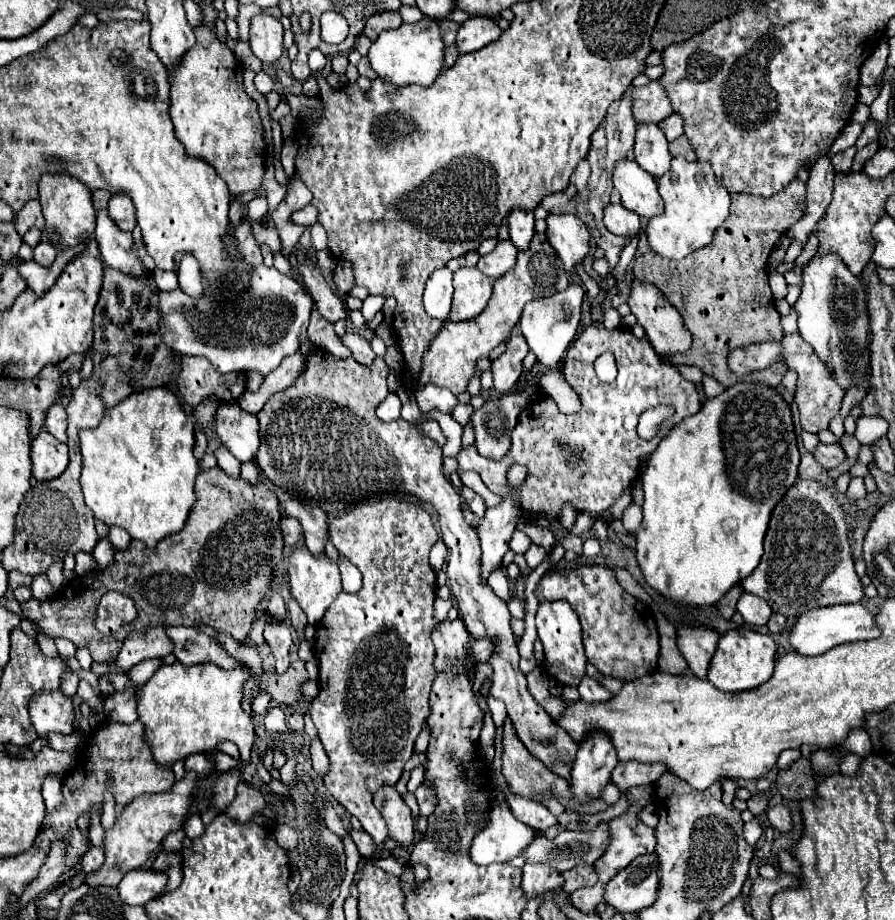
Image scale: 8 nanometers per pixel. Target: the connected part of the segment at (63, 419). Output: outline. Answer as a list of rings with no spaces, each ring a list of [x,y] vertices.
[[[53,404],[45,416],[45,430],[53,434],[59,442],[67,442],[67,414],[61,404]]]

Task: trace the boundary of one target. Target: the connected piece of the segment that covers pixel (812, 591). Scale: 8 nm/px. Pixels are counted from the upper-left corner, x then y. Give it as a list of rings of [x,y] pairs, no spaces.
[[[797,478],[773,508],[765,534],[765,552],[759,566],[741,580],[743,590],[765,598],[773,612],[787,618],[797,618],[821,606],[859,602],[863,586],[853,568],[847,532],[847,514],[833,492],[819,480]]]

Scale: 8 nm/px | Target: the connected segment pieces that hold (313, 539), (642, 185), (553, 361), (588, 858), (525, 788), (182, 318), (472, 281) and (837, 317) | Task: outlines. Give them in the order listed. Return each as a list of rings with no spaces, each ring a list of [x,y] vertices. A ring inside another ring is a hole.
[[[271,482],[267,486],[275,492],[281,512],[285,512],[285,516],[289,516],[289,518],[299,520],[299,524],[303,528],[305,546],[313,554],[319,554],[327,540],[327,514],[317,506],[299,502],[295,496],[285,492],[285,488],[275,488],[275,484],[271,484]]]
[[[621,160],[613,172],[615,190],[621,194],[621,202],[627,210],[639,214],[641,218],[653,218],[663,212],[661,196],[657,192],[655,178],[645,172],[633,160]]]
[[[571,284],[563,292],[557,292],[553,296],[541,298],[541,300],[531,300],[525,306],[523,316],[519,320],[519,328],[527,340],[529,350],[537,356],[537,364],[541,364],[545,368],[557,368],[559,366],[563,354],[567,352],[567,348],[571,346],[571,342],[577,336],[577,328],[579,328],[579,320],[581,320],[583,294],[585,294],[585,290],[579,284]]]
[[[603,822],[591,832],[559,832],[553,840],[543,834],[533,838],[533,844],[521,852],[531,864],[547,864],[559,872],[571,870],[577,864],[597,862],[609,844],[609,826]]]
[[[505,720],[503,724],[503,776],[505,782],[509,786],[509,790],[517,796],[527,796],[527,798],[535,798],[535,796],[561,796],[561,798],[569,798],[569,782],[557,774],[553,774],[551,770],[545,768],[545,764],[541,764],[541,760],[537,760],[535,756],[529,754],[529,750],[521,744],[521,740],[515,734],[515,728],[509,720]]]
[[[257,266],[251,274],[251,288],[247,294],[239,296],[233,302],[213,302],[209,296],[201,300],[189,298],[181,290],[161,292],[159,294],[159,312],[161,312],[161,334],[163,340],[181,356],[205,356],[211,360],[217,372],[273,372],[285,356],[293,356],[299,352],[301,340],[305,338],[305,328],[311,314],[311,298],[303,292],[303,288],[285,278],[285,274],[277,272],[269,266]]]
[[[461,268],[453,274],[453,306],[451,320],[461,322],[475,318],[491,298],[491,280],[477,268]]]
[[[835,252],[815,254],[807,268],[803,270],[801,296],[795,302],[799,314],[799,332],[805,342],[809,342],[821,360],[833,370],[837,382],[847,390],[853,382],[861,382],[869,356],[867,356],[867,310],[865,310],[865,292],[859,280],[849,272],[847,264]]]

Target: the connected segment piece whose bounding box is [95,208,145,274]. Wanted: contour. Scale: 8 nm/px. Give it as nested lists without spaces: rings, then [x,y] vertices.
[[[107,208],[97,212],[95,238],[99,242],[101,256],[107,266],[117,268],[121,272],[133,272],[133,274],[139,274],[145,270],[135,258],[135,254],[131,252],[131,244],[133,244],[131,232],[121,232],[117,224],[111,220]]]

